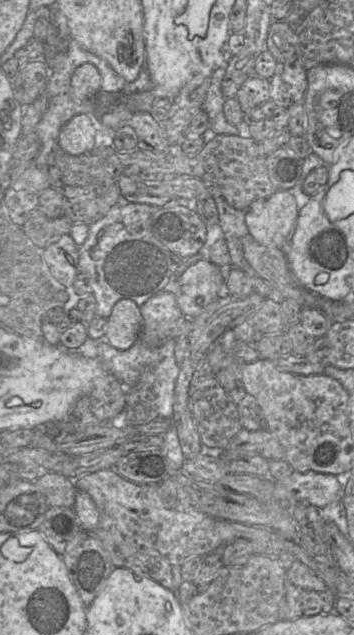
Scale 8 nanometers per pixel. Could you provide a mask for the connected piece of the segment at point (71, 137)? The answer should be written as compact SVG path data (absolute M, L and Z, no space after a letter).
M90 115L73 116L60 130L57 146L70 155L92 153L96 131Z

